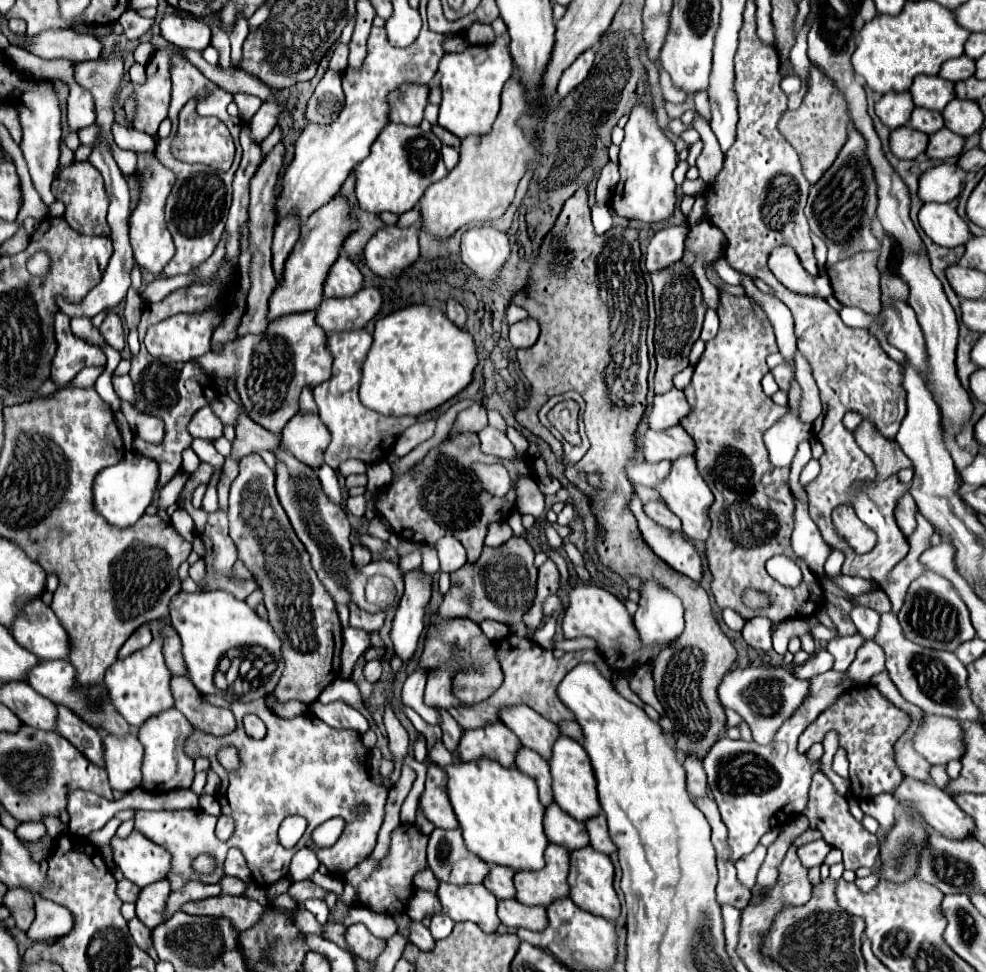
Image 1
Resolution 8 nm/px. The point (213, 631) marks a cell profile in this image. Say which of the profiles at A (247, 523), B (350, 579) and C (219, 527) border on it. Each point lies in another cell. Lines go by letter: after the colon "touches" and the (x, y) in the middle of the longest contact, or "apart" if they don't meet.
A: touches (281, 651)
B: apart
C: touches (225, 591)

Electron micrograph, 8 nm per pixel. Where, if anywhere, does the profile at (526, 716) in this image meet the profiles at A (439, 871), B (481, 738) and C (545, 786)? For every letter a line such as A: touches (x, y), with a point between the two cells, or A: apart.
A: apart
B: touches (512, 732)
C: touches (535, 751)

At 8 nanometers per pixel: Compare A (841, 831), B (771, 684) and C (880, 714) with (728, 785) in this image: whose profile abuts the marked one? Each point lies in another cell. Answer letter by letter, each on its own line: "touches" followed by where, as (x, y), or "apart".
A: touches (808, 791)
B: touches (784, 721)
C: touches (815, 719)

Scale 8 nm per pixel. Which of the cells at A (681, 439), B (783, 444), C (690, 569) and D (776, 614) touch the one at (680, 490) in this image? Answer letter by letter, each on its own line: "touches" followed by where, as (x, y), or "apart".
A: touches (683, 456)
B: apart
C: touches (688, 538)
D: touches (711, 493)

